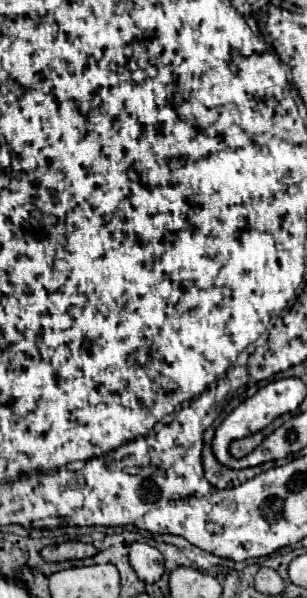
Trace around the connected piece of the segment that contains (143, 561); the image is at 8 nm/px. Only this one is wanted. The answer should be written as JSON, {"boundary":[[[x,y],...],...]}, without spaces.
{"boundary":[[[134,542],[128,550],[128,558],[130,558],[134,572],[144,582],[156,582],[164,574],[162,554],[146,542]]]}

